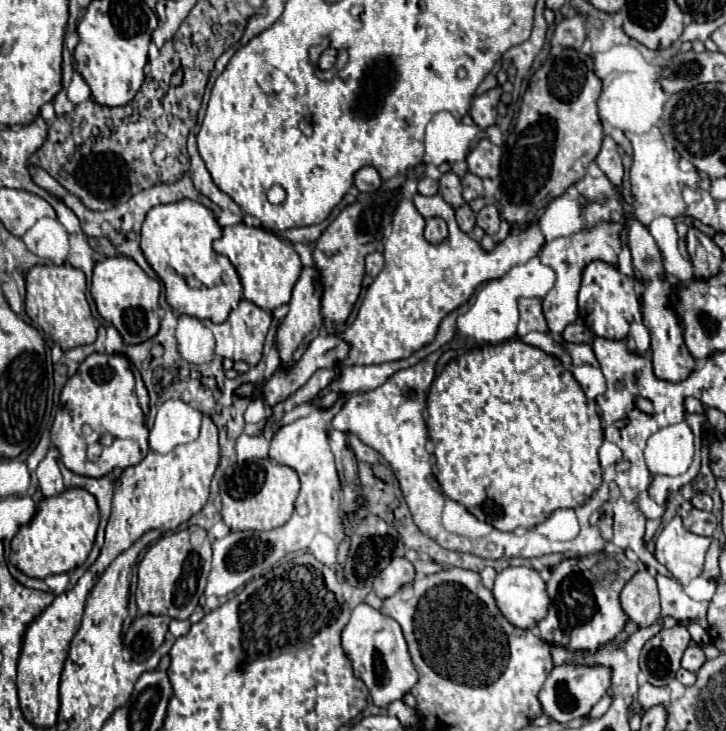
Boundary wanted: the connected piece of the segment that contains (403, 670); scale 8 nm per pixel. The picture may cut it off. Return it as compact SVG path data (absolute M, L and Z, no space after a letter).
M358 604L352 610L352 618L342 632L342 648L352 660L354 674L364 680L374 704L380 708L386 708L394 700L402 700L402 696L418 682L418 672L410 660L400 624L388 616L382 616L368 604Z

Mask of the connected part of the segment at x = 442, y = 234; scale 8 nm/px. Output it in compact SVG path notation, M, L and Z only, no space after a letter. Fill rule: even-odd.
M428 218L426 220L426 230L424 230L424 236L430 244L440 244L446 236L448 236L448 230L446 230L446 222L442 218Z

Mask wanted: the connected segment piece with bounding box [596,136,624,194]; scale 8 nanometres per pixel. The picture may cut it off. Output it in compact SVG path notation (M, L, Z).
M604 136L602 148L596 156L596 164L600 166L600 170L608 176L610 184L616 188L618 194L622 194L622 178L624 178L624 168L622 168L622 160L618 156L618 146L610 136Z

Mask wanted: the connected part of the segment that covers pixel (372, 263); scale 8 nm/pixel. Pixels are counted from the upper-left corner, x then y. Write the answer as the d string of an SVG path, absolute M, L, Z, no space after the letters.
M372 252L366 256L366 274L370 276L376 276L384 266L384 258L380 252Z

